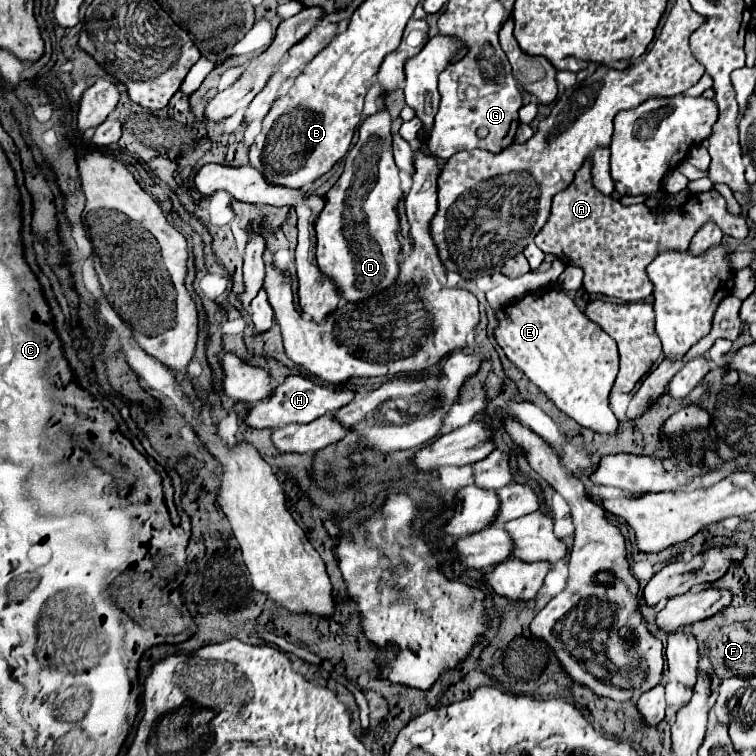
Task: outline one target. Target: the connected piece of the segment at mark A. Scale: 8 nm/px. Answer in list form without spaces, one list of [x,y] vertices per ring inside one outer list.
[[[588,158],[582,164],[580,172],[576,172],[576,178],[572,180],[574,184],[570,184],[568,190],[558,192],[554,196],[548,224],[544,224],[544,228],[534,238],[534,242],[546,254],[552,254],[566,264],[582,268],[584,270],[584,282],[582,284],[584,284],[586,292],[590,292],[590,294],[604,294],[604,296],[610,296],[610,298],[620,298],[624,302],[640,302],[640,300],[648,298],[652,294],[652,282],[646,276],[646,266],[654,260],[656,254],[660,254],[668,248],[686,250],[692,236],[708,220],[716,222],[722,228],[722,232],[726,236],[732,236],[732,238],[746,238],[748,232],[750,232],[746,216],[744,214],[738,214],[738,216],[730,214],[728,208],[726,208],[726,198],[718,190],[690,194],[688,204],[684,204],[684,212],[664,212],[664,216],[656,216],[656,212],[648,212],[646,204],[624,206],[624,204],[620,204],[618,198],[604,196],[602,192],[598,192],[592,184],[590,170],[592,170],[592,158]]]

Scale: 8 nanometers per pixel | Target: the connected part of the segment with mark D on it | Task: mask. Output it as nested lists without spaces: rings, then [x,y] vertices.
[[[386,108],[380,112],[368,116],[360,124],[360,138],[352,150],[346,154],[346,164],[340,180],[332,186],[332,190],[326,194],[326,206],[316,220],[316,234],[318,234],[318,246],[316,246],[316,260],[324,274],[328,274],[336,286],[340,288],[340,294],[344,300],[356,302],[366,300],[370,294],[378,294],[390,284],[394,284],[398,276],[398,252],[400,252],[400,240],[396,236],[398,230],[398,202],[402,198],[400,190],[400,176],[398,166],[392,156],[392,134],[390,134],[390,114]]]

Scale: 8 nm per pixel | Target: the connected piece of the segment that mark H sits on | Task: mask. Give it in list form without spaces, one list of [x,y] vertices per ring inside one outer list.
[[[288,376],[284,380],[284,384],[280,384],[274,390],[274,394],[270,396],[268,402],[258,402],[256,406],[252,406],[250,414],[246,416],[246,424],[252,428],[280,428],[290,422],[306,424],[324,414],[340,410],[344,404],[348,404],[354,398],[354,394],[356,392],[350,388],[328,388],[328,386],[320,386],[312,380],[308,380],[304,376]]]

